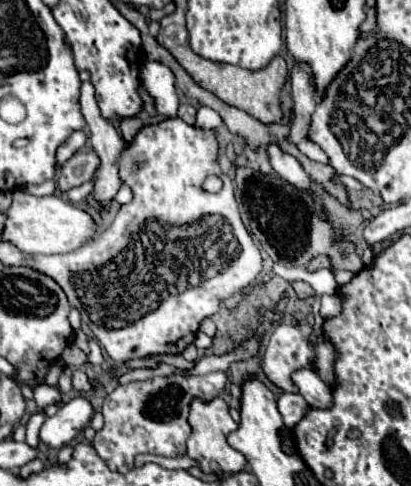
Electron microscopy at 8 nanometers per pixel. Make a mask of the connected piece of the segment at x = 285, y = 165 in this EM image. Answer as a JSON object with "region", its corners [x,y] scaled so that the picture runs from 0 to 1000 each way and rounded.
{"region":[[[652,298],[647,302],[652,327],[662,348],[691,364],[706,381],[715,381],[720,389],[749,389],[754,385],[754,364],[740,356],[735,340],[701,315],[691,315],[676,298]]]}

